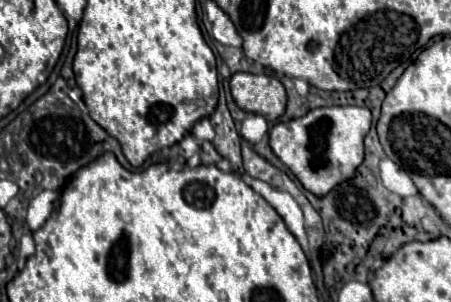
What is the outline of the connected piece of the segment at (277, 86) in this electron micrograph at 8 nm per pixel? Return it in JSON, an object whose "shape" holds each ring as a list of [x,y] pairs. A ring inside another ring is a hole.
{"shape":[[[238,72],[230,78],[230,90],[242,110],[262,114],[270,124],[286,112],[286,90],[282,82],[272,76]]]}

